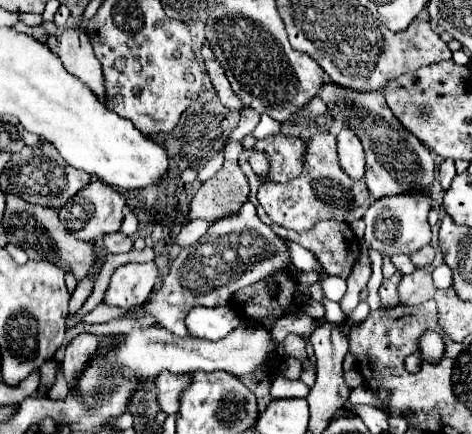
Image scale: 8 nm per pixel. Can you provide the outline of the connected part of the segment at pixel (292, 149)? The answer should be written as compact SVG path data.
M271 135L255 143L255 151L265 151L271 161L269 179L273 181L291 181L299 177L303 159L305 159L305 143L299 137L289 135Z

